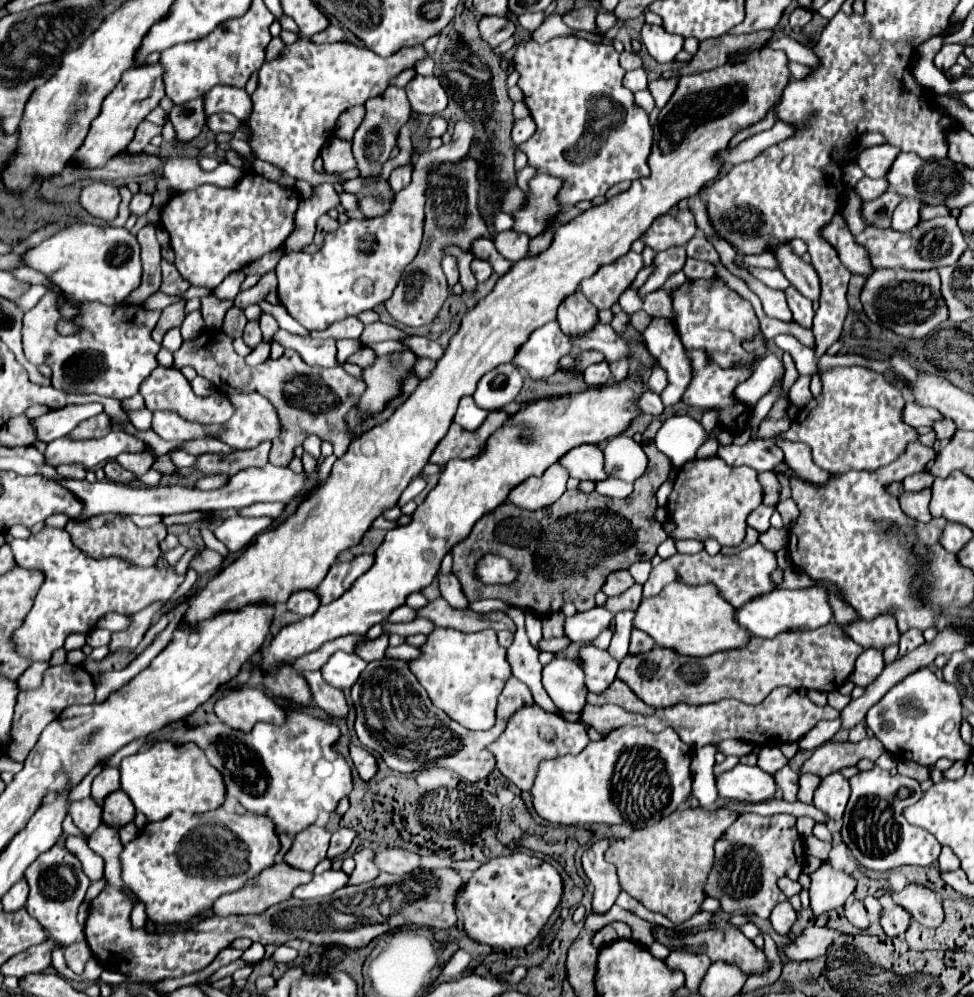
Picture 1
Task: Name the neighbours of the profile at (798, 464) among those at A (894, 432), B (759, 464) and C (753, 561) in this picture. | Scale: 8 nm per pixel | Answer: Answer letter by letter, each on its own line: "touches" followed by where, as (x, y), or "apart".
A: touches (810, 453)
B: touches (781, 448)
C: apart

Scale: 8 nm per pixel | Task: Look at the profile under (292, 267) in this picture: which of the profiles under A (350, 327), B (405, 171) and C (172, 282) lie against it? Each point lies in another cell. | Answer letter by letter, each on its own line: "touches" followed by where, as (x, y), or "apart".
A: touches (334, 322)
B: touches (410, 182)
C: apart

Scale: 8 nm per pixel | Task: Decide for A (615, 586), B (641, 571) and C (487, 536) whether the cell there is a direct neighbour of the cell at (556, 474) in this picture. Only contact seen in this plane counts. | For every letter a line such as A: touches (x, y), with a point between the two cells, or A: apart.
A: apart
B: apart
C: touches (534, 510)

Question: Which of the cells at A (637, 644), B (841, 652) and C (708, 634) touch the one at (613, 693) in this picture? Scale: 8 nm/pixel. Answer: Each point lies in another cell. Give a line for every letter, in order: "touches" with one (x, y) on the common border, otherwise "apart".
A: apart
B: touches (635, 693)
C: apart

